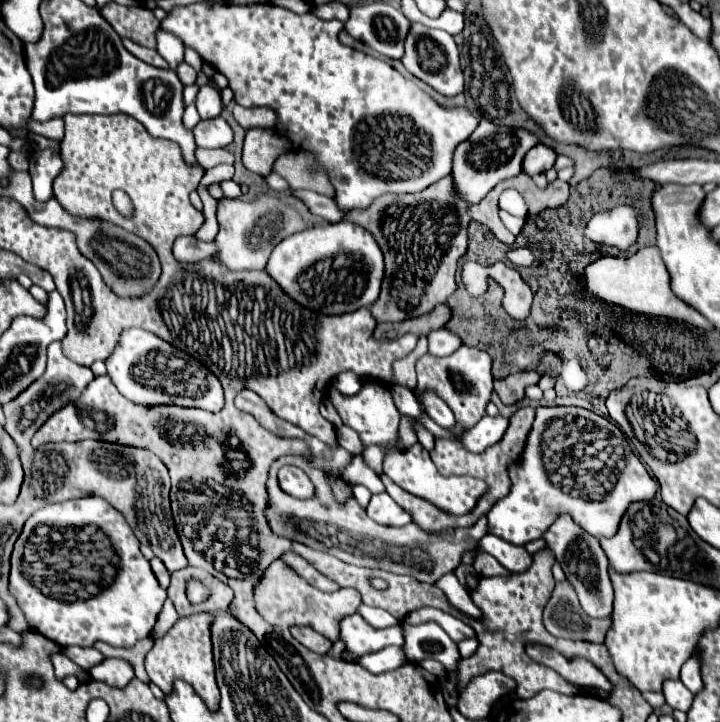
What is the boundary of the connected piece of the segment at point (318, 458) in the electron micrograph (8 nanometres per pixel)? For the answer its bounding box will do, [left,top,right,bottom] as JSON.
[234,390,486,616]

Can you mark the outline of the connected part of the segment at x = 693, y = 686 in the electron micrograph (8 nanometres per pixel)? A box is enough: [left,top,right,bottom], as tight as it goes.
[680,650,704,694]

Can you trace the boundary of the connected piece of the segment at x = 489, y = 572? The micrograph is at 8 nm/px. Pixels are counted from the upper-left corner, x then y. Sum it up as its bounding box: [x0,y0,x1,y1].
[474,554,510,576]

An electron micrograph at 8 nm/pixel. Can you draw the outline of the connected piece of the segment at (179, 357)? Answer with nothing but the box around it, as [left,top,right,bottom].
[106,328,224,412]

